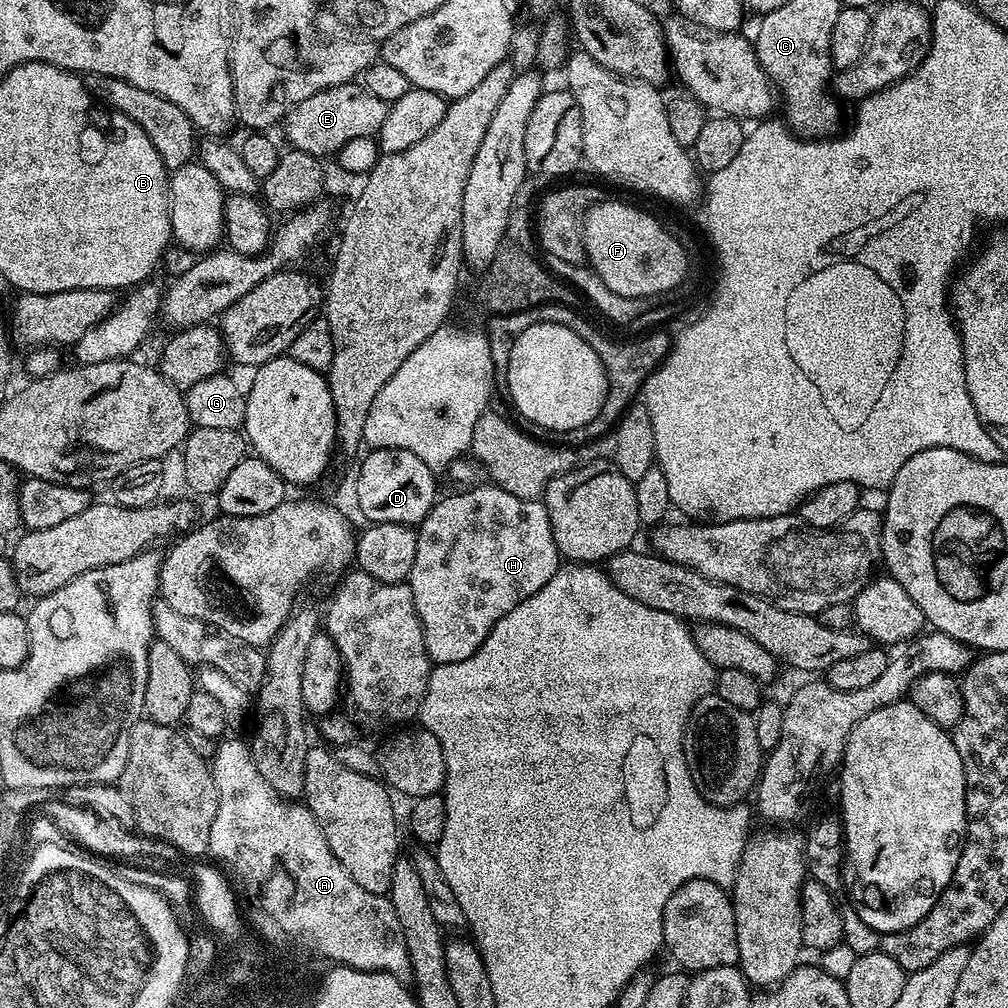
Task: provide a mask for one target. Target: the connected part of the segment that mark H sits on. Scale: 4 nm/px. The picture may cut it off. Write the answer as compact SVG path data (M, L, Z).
M484 482L481 488L476 487L470 486L465 490L458 490L460 492L446 497L445 500L444 497L437 499L436 505L429 510L428 517L421 520L416 528L418 550L414 550L414 566L410 566L410 574L406 583L410 594L413 595L414 608L421 622L426 654L433 665L462 662L466 658L470 658L470 654L474 654L478 650L478 646L482 646L482 642L486 642L490 630L494 630L494 626L499 620L506 618L506 614L510 614L510 610L514 610L514 606L526 602L534 594L538 594L538 590L542 590L542 586L546 586L546 582L550 582L550 578L554 578L554 574L559 572L562 567L562 557L554 542L554 534L550 530L550 518L548 511L544 509L543 499L514 498L514 494L502 490L497 484L491 482Z

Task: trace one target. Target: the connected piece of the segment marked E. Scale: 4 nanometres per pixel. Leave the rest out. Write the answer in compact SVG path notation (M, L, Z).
M363 83L330 86L321 92L310 94L306 102L298 102L288 109L288 115L282 121L284 136L292 148L302 150L311 156L331 157L353 138L376 136L382 122L386 122L388 106L382 98L374 98L374 94L367 92Z

